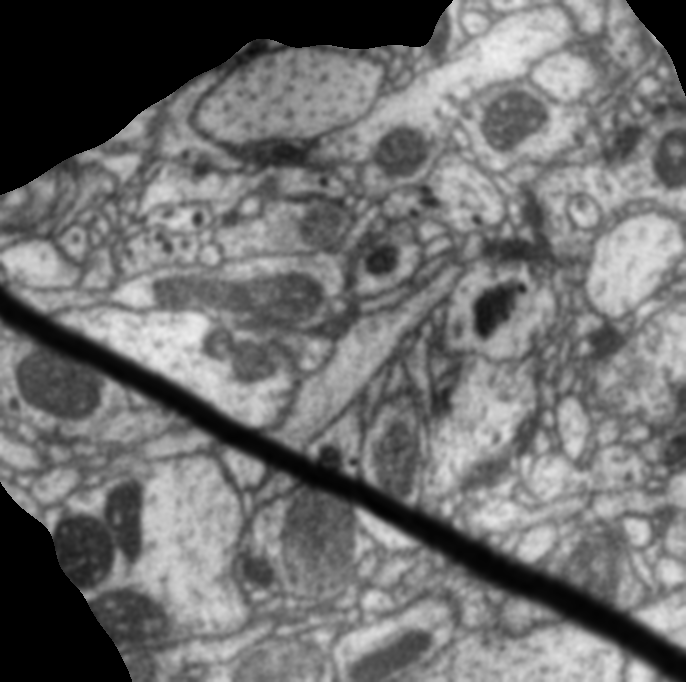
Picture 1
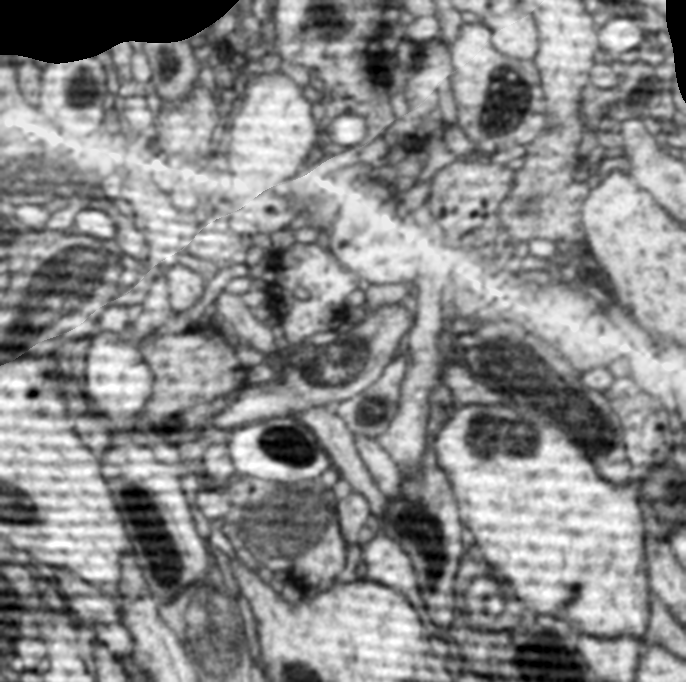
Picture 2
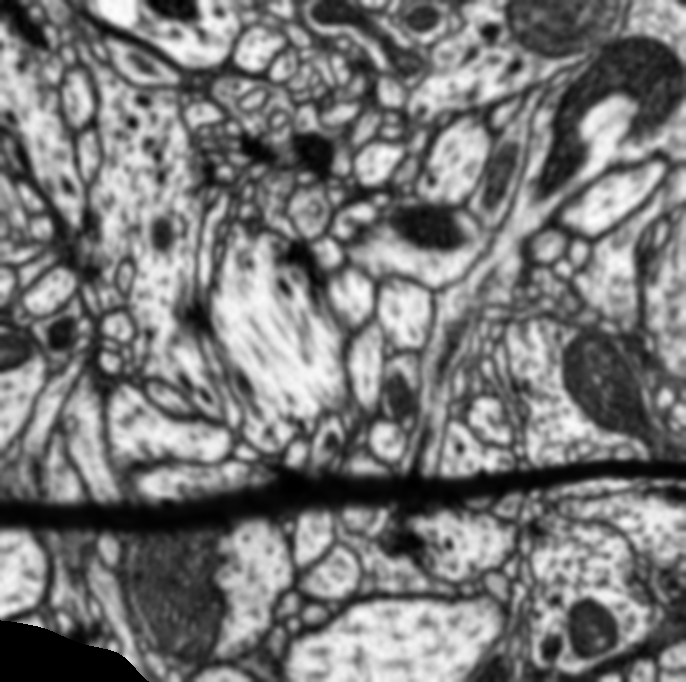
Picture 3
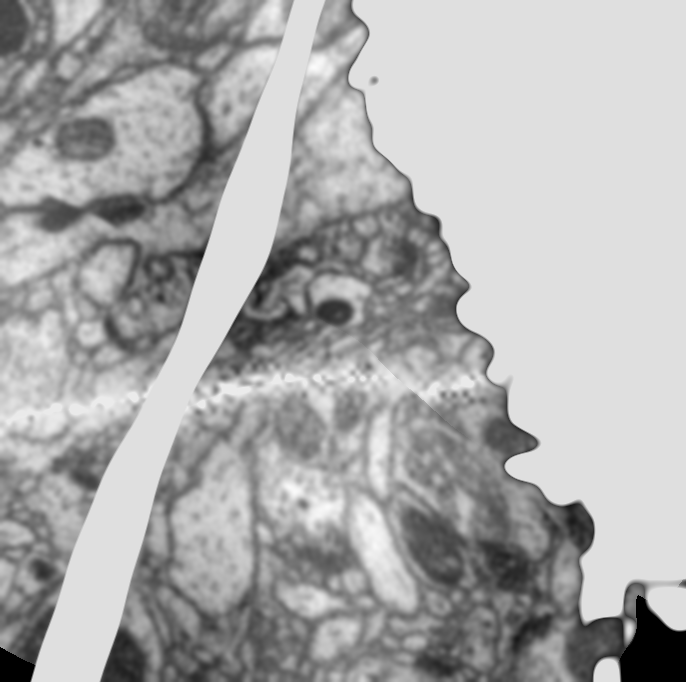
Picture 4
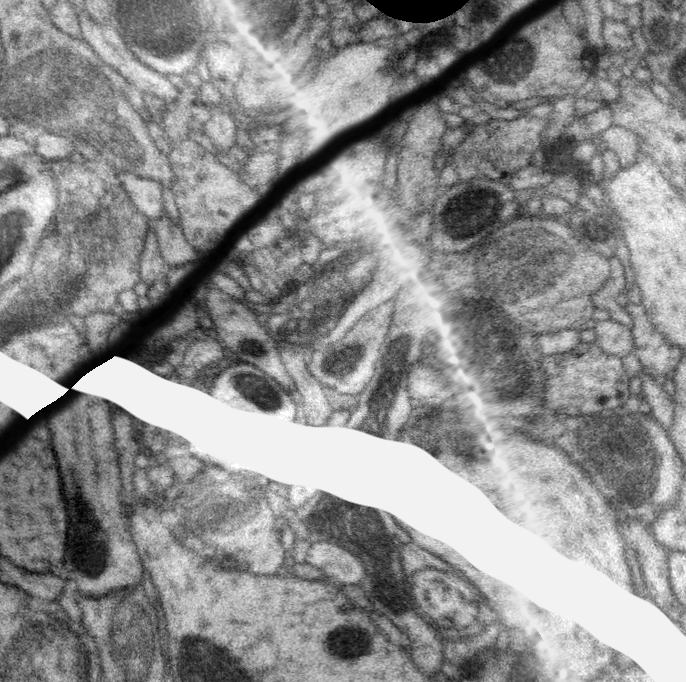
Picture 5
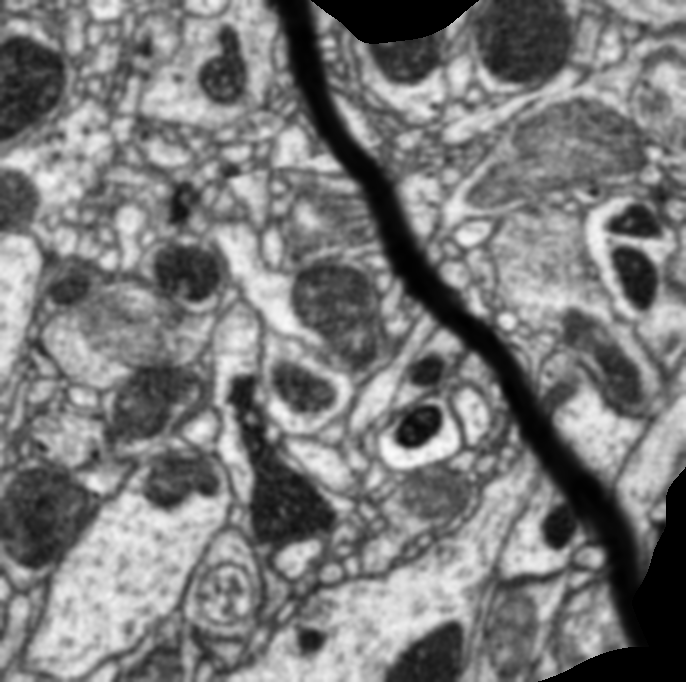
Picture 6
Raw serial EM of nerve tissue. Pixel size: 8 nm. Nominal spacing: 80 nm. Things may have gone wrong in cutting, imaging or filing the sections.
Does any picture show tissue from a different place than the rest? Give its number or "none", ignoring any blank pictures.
3

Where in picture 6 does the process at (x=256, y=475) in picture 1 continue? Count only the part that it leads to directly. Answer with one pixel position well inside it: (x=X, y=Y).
(x=295, y=557)

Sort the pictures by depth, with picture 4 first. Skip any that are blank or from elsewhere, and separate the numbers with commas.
4, 6, 5, 2, 1

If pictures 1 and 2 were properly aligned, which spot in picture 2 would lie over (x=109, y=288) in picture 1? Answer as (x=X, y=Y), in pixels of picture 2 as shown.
(x=637, y=491)

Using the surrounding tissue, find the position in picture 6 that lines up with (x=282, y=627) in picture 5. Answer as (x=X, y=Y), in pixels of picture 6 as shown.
(x=358, y=622)

